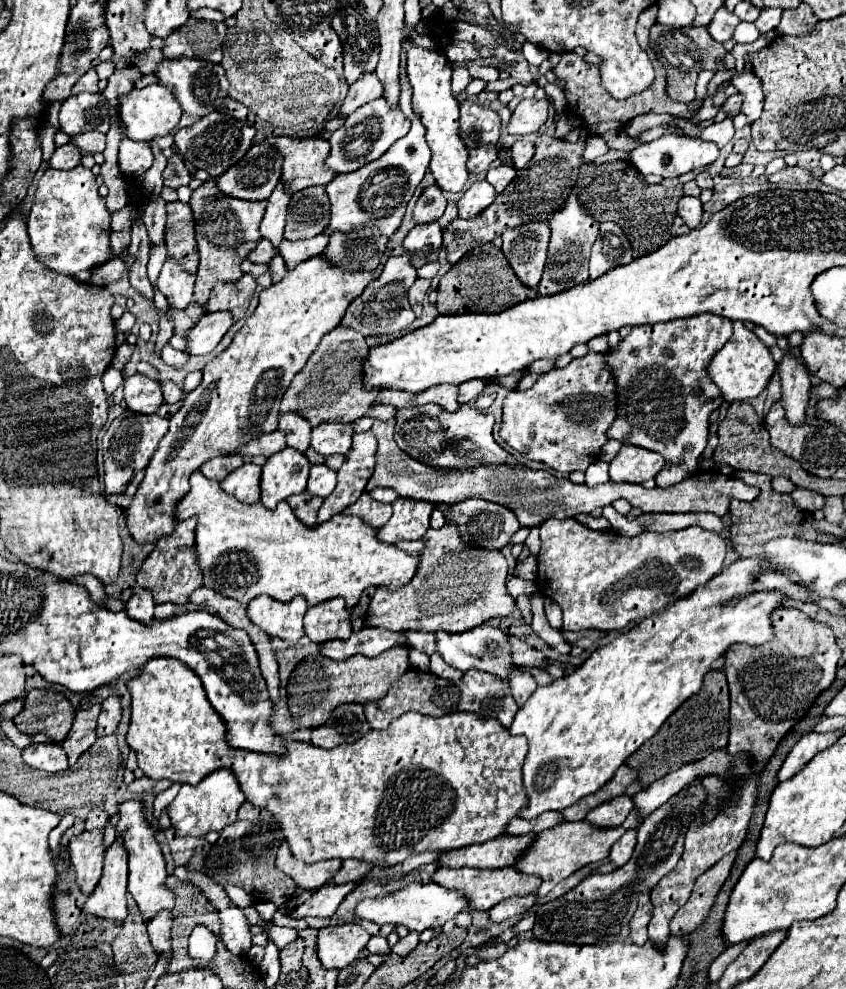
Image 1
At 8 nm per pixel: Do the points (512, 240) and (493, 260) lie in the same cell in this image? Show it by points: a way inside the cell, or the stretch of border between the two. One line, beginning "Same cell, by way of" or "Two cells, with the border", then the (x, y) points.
Two cells, with the border (501, 249), (521, 284), (536, 289)

